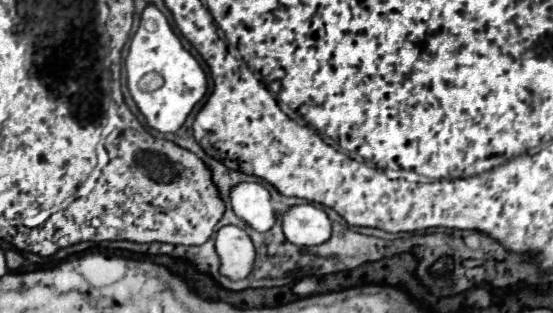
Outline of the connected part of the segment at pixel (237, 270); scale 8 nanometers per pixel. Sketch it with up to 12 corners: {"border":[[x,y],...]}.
{"border":[[236,225],[216,233],[220,273],[246,279],[256,267],[254,243]]}

